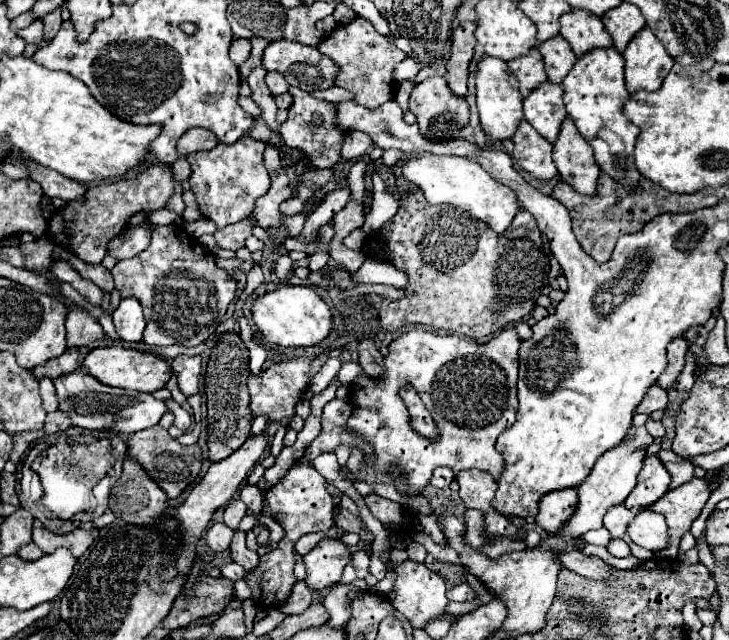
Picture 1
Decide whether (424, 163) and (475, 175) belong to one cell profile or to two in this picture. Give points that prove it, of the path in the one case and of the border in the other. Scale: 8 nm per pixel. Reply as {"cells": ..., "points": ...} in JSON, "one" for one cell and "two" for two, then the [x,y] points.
{"cells":"one","points":[[448,173]]}

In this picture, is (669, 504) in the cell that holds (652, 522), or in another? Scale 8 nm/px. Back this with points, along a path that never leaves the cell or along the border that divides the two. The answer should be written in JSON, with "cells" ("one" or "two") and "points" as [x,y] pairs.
{"cells":"two","points":[[644,509],[652,510],[653,512],[658,512],[659,514],[662,514],[665,517],[668,526],[671,544],[668,548],[655,553]]}

